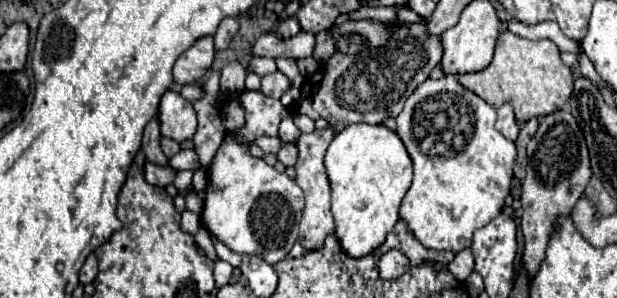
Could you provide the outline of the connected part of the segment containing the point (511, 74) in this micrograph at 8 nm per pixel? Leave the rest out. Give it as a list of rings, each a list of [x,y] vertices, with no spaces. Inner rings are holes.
[[[509,30],[499,32],[495,58],[485,70],[475,74],[461,74],[457,80],[495,108],[509,102],[515,108],[517,122],[543,118],[559,108],[565,108],[573,94],[573,74],[561,62],[559,48],[551,44],[551,40],[527,40],[515,36]]]

